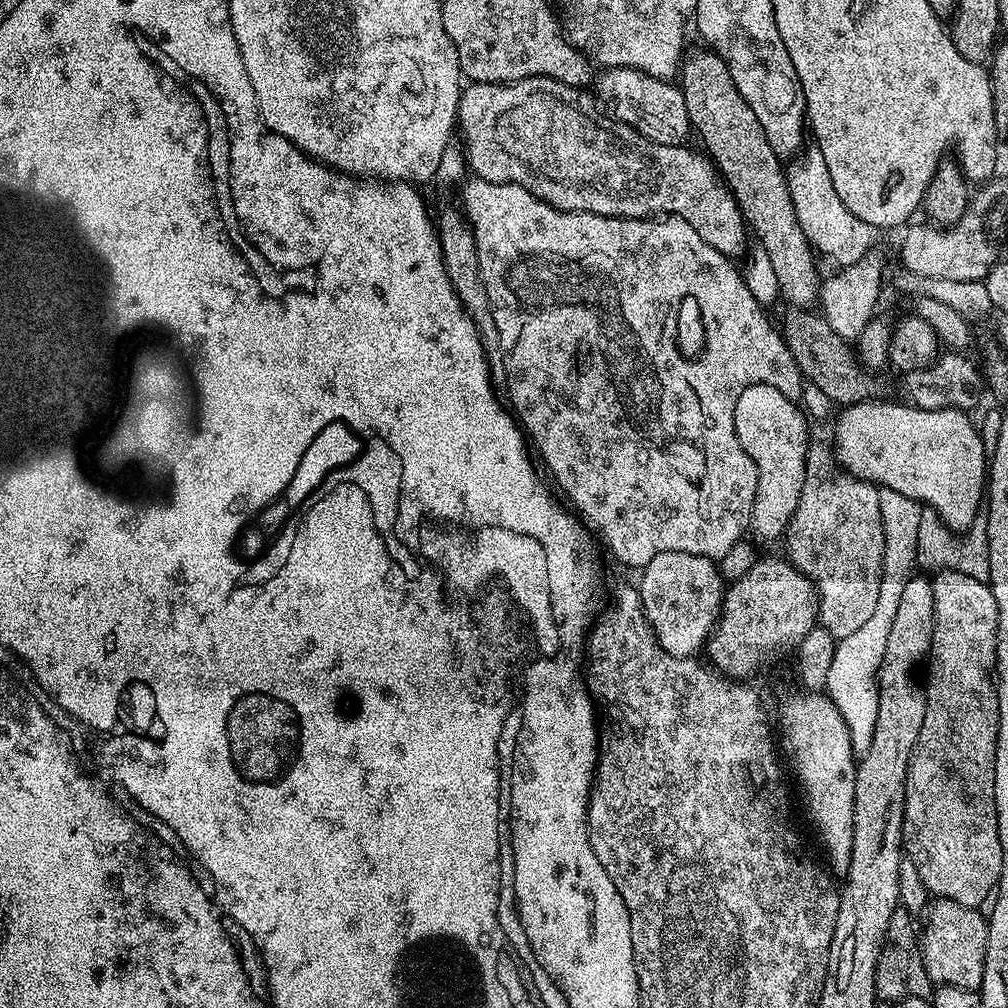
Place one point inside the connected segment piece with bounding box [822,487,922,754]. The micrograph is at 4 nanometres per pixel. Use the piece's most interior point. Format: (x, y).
(851, 681)

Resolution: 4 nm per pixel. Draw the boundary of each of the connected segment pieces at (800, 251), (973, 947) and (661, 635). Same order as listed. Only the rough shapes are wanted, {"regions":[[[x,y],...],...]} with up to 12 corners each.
{"regions":[[[717,52],[678,84],[703,151],[774,266],[812,306],[822,275],[781,157]],[[937,899],[922,928],[933,985],[984,981],[980,908]],[[654,554],[640,601],[662,650],[695,657],[720,616],[717,561]]]}

